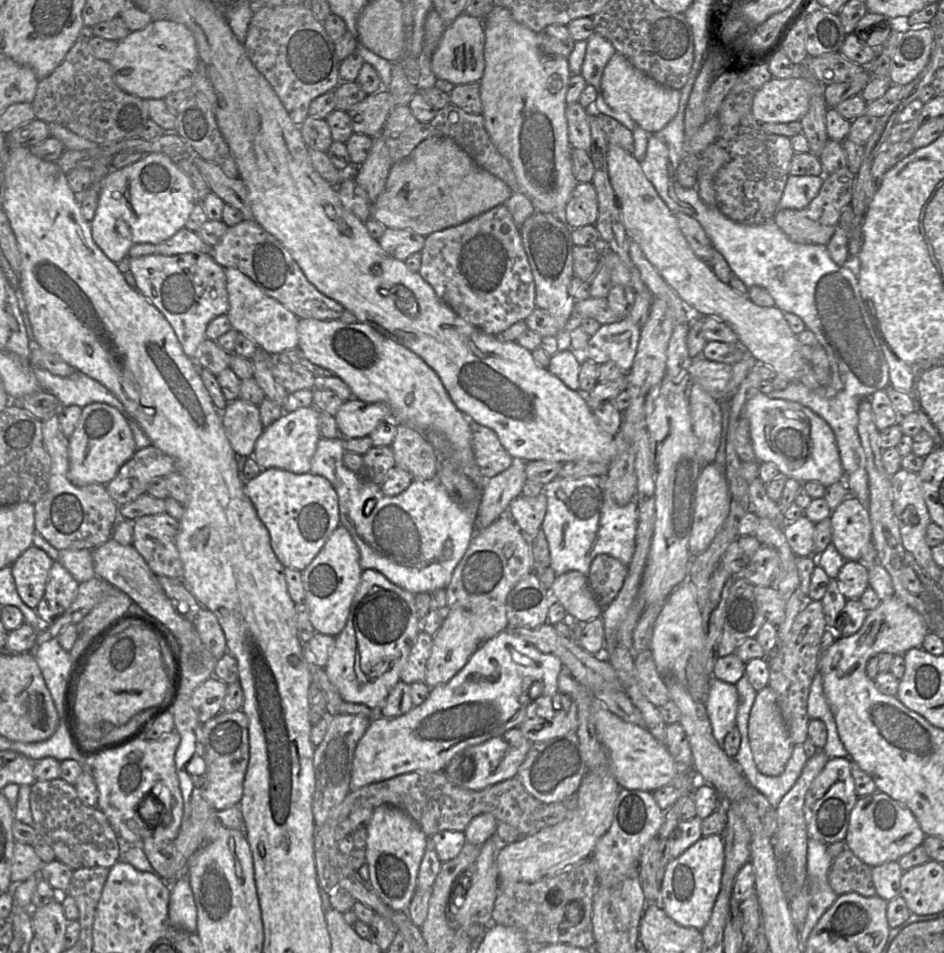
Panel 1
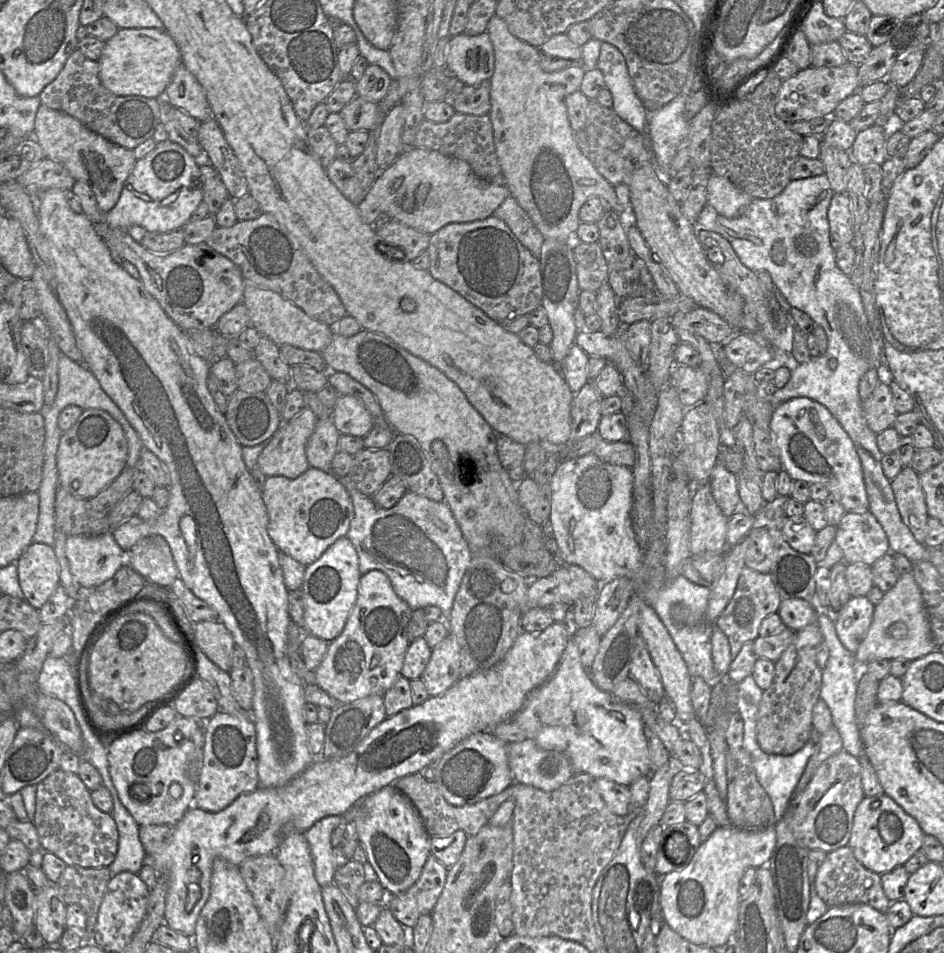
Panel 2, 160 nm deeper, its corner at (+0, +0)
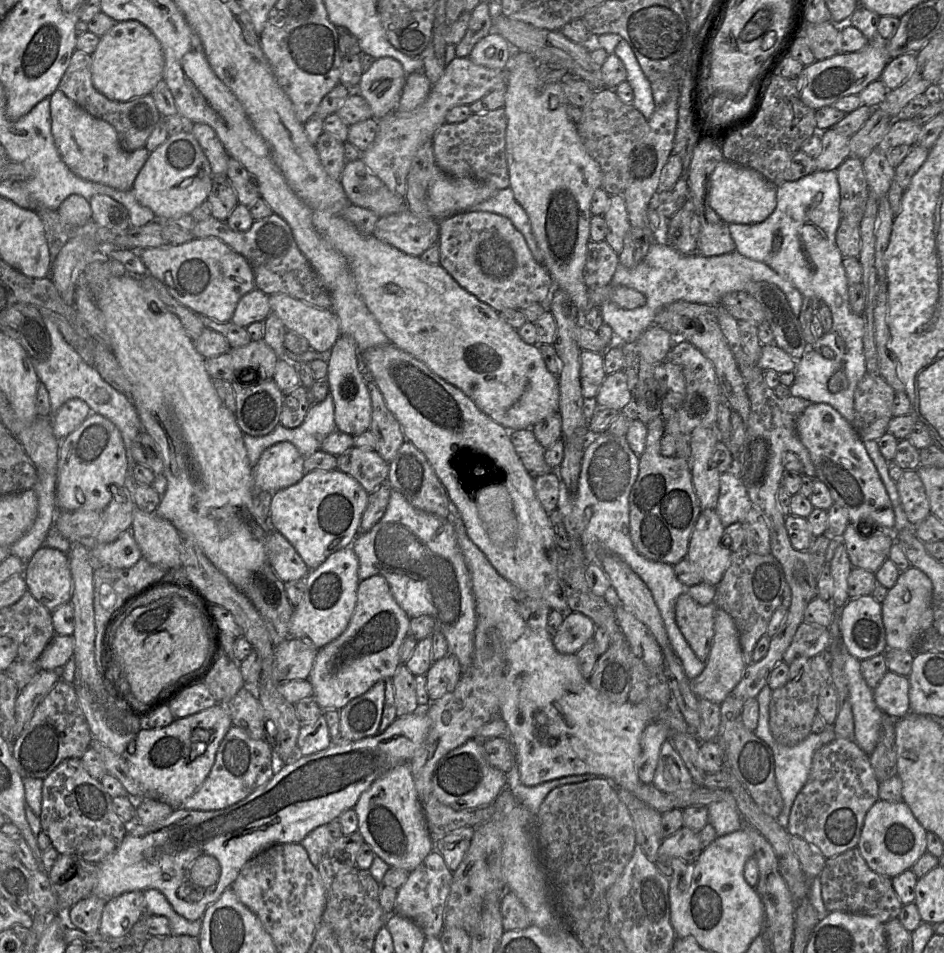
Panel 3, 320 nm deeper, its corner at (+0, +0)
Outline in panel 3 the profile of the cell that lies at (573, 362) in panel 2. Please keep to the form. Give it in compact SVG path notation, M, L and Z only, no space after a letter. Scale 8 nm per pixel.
M581 350L579 360L582 396L586 399L595 399L606 377L603 369L603 353Z

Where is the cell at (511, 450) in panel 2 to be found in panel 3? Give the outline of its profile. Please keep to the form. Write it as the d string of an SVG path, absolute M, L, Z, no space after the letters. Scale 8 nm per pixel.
M531 429L509 430L509 432L517 455L533 479L557 471L545 462L546 449L537 441Z

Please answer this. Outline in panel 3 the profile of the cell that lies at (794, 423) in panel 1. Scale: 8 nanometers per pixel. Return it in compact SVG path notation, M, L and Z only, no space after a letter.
M811 403L796 422L796 431L802 444L809 452L815 469L815 478L829 489L834 503L847 513L850 523L872 523L880 527L863 529L858 525L858 533L893 532L895 514L881 480L881 477L868 455L864 441L859 437L851 423L828 404Z

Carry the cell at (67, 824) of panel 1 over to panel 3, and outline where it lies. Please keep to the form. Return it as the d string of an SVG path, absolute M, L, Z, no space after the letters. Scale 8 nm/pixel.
M78 758L63 760L43 779L41 814L42 832L51 840L52 847L59 854L77 856L91 864L98 864L113 854L121 845L128 832L125 824L113 809L112 797L105 791L99 780L90 776Z

